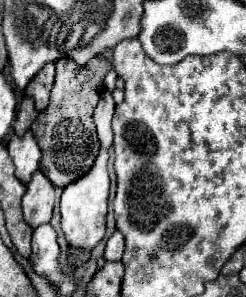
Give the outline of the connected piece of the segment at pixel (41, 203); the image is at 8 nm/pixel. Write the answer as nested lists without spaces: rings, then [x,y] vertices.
[[[38,170],[32,180],[26,184],[26,194],[22,198],[24,220],[32,228],[50,222],[54,210],[54,186],[52,182]]]

